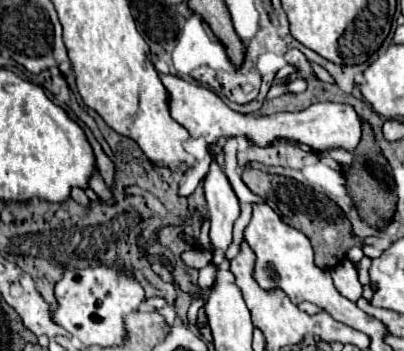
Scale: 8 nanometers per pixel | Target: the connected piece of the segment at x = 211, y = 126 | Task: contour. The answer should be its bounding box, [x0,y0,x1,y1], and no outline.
[160,75,362,151]

